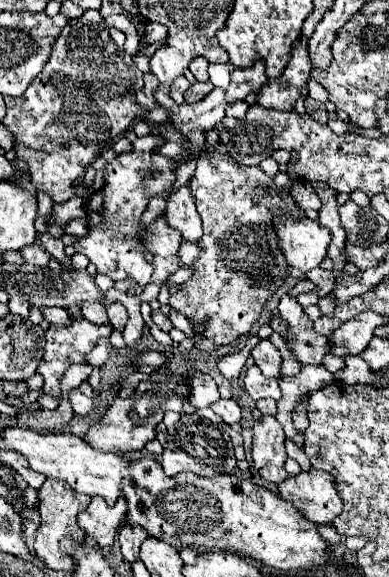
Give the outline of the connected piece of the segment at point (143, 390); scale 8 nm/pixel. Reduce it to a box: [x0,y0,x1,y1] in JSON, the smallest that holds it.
[86,353,196,455]

